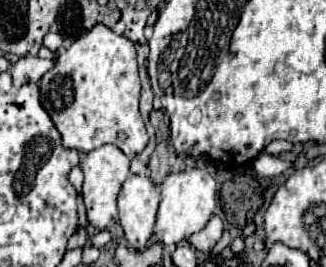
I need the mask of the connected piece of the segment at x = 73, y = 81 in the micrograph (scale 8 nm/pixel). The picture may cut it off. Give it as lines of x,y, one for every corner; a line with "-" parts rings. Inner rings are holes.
96,25
90,33
76,39
68,51
60,53
54,69
50,69
38,85
42,105
50,113
54,125
58,127
64,147
88,153
100,145
112,143
120,147
126,155
138,155
146,147
148,133
138,111
141,83
136,61
136,45
124,35
116,35
106,25

